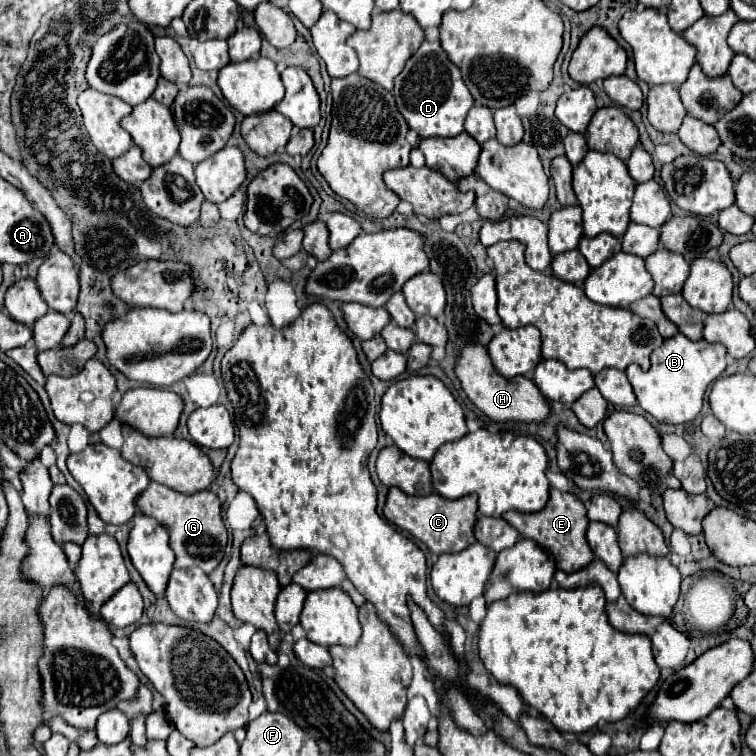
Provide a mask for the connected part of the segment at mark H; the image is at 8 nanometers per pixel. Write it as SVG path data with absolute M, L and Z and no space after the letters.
M469 344L459 350L459 358L455 362L455 376L461 382L463 392L467 398L491 420L495 422L539 422L547 418L549 406L543 394L537 390L537 386L525 378L503 378L497 370L493 370L493 362L489 358L489 352L485 346Z

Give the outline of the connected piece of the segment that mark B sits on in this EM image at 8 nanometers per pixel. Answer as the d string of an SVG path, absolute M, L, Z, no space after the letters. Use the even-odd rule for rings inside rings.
M677 332L673 338L665 340L651 354L651 368L643 372L637 364L627 366L625 374L635 390L641 408L665 424L683 424L693 420L701 412L703 396L709 384L713 384L725 370L725 348L721 344L709 344L705 340L689 340L685 334Z

